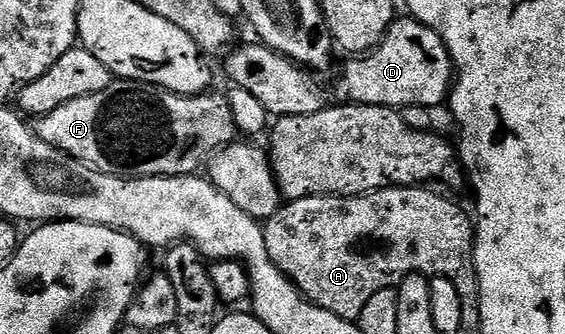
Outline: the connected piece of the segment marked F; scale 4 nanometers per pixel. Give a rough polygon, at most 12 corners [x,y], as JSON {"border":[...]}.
{"border":[[114,81],[35,120],[123,179],[195,175],[238,132],[223,94]]}

